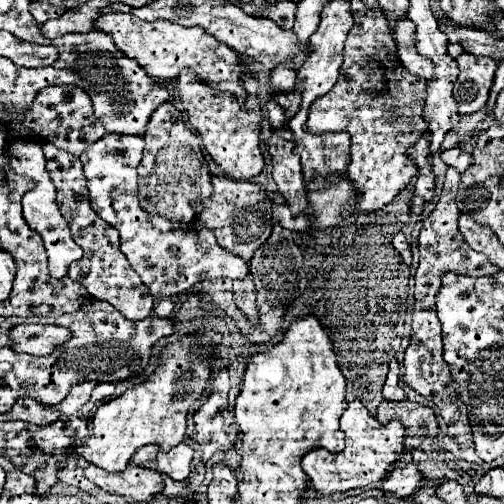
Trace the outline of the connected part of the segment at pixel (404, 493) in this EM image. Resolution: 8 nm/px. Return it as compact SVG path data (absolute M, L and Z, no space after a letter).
M414 464L406 468L394 468L384 480L384 492L394 494L394 498L398 500L412 498L422 486L424 486L424 476Z

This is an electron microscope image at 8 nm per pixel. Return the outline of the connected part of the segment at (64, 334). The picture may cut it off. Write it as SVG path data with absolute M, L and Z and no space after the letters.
M20 324L10 330L8 346L18 354L34 354L44 356L48 350L54 352L54 348L66 344L72 338L72 332L68 328L60 328L57 325Z

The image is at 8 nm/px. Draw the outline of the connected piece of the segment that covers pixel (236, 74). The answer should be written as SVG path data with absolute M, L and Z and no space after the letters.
M102 14L94 20L94 30L102 30L112 36L116 48L134 60L146 70L152 78L176 78L182 70L192 70L200 80L212 84L218 90L232 92L240 104L246 102L246 90L242 86L242 72L244 62L238 60L236 52L226 44L220 44L214 36L210 36L204 28L182 28L178 24L168 24L168 20L144 22L138 20L134 14Z

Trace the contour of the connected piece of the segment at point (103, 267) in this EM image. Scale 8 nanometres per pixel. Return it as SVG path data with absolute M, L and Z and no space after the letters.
M44 144L44 156L46 156L46 168L48 174L56 186L56 200L60 206L62 216L70 224L72 238L80 248L84 248L84 258L70 264L68 276L82 284L90 296L96 300L104 300L112 304L126 320L144 320L152 314L154 298L150 296L150 290L146 284L142 284L140 276L130 268L126 256L120 252L120 234L110 224L102 222L98 214L92 210L88 200L88 186L86 176L82 172L82 162L76 156L70 156L68 152L60 152L54 148L54 144Z

